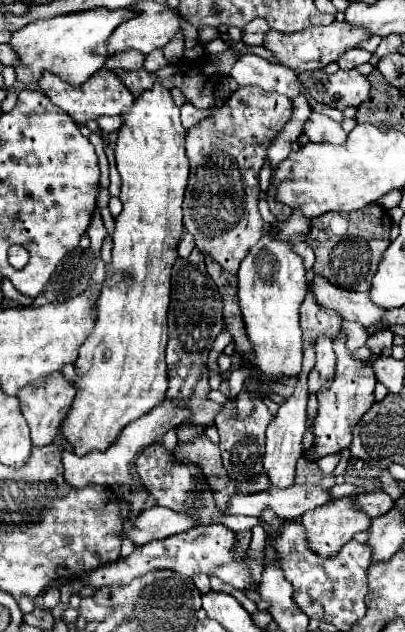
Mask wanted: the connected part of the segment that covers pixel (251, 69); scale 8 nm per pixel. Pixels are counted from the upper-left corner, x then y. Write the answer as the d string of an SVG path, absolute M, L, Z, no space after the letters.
M242 55L232 67L232 77L238 85L258 85L264 91L278 91L286 97L300 93L300 81L292 69L274 65L258 55Z

